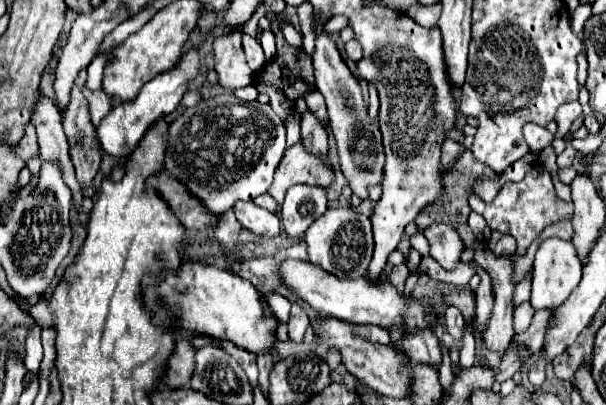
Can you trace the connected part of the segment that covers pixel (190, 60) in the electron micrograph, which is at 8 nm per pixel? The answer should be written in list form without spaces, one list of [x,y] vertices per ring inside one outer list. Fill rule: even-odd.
[[[193,48],[191,52],[187,52],[183,62],[179,66],[175,66],[171,72],[165,72],[165,74],[157,76],[155,80],[147,82],[135,100],[113,106],[111,112],[97,126],[97,138],[99,138],[103,152],[109,156],[117,156],[117,158],[129,156],[139,146],[141,138],[151,128],[151,124],[155,124],[161,116],[171,114],[179,106],[179,102],[189,86],[189,80],[193,80],[197,76],[197,72],[199,72],[199,52],[197,52],[197,48]]]

